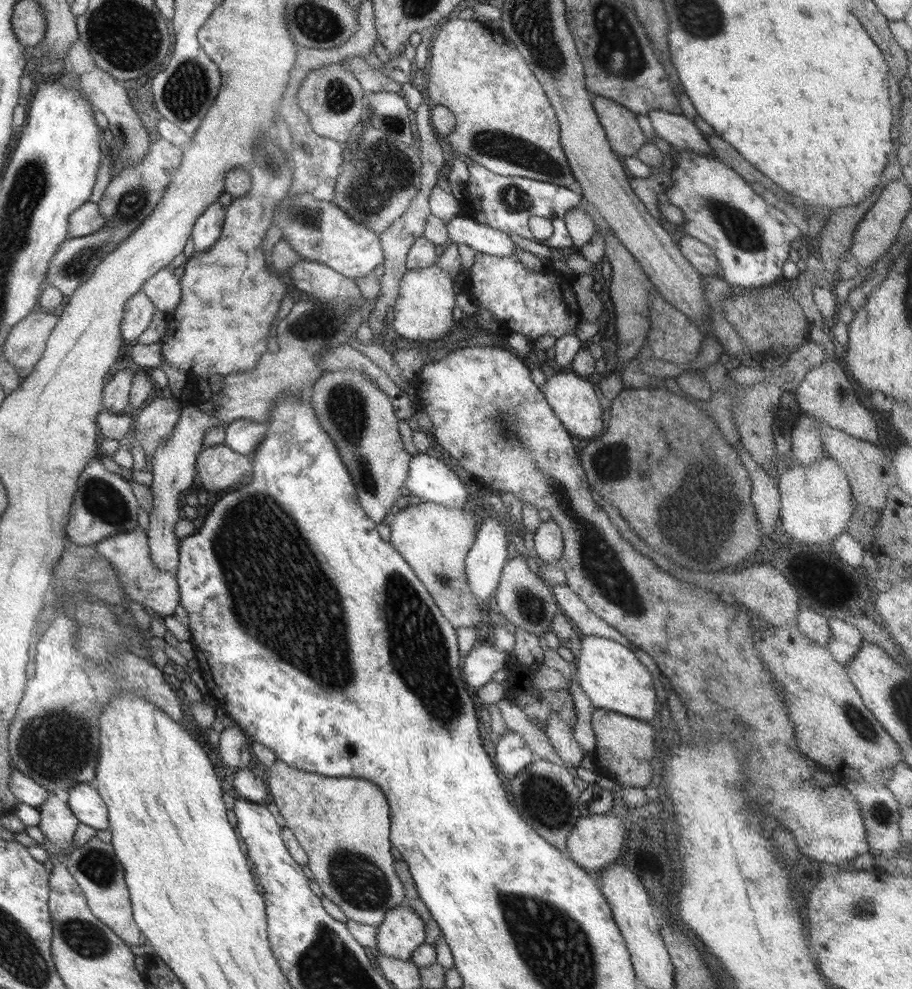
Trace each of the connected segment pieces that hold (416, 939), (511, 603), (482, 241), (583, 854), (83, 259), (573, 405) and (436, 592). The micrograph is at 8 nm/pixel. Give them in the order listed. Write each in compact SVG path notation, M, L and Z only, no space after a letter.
M406 904L396 906L386 912L384 921L377 927L377 949L378 953L385 954L400 960L408 961L411 952L417 946L425 942L425 922L414 910Z
M520 553L504 565L497 590L493 592L493 596L500 608L500 616L504 616L517 629L521 628L538 637L542 642L541 645L545 647L543 637L548 630L551 630L552 620L555 614L560 611L559 604L550 587L546 586L542 579L530 570L526 559Z
M459 214L445 222L449 240L452 243L467 244L476 253L505 257L514 253L517 245L512 242L508 233L490 228L477 220Z
M635 809L625 817L618 818L612 814L592 815L580 817L568 836L568 856L574 860L588 875L597 876L597 873L608 865L615 863L620 856L622 845L626 841L626 823L633 821Z
M163 137L151 143L148 154L138 165L128 165L118 175L112 177L110 184L97 202L105 223L98 232L80 238L64 241L53 254L45 272L45 285L56 287L64 296L72 296L76 289L89 279L96 264L100 264L109 252L118 248L124 240L152 214L156 205L162 200L167 186L173 181L180 162L183 149Z
M563 371L546 380L542 391L548 405L552 407L555 415L571 436L590 439L602 434L604 428L602 408L600 408L598 396L596 396L594 391L592 379L580 378L571 371Z
M421 503L420 505L408 505L406 508L396 508L396 517L390 523L391 545L400 553L400 556L414 570L414 574L420 578L420 582L426 587L436 606L444 615L444 618L455 628L475 629L481 625L480 613L483 606L479 604L476 595L473 595L467 582L466 556L476 540L476 520L473 512L465 508L448 508L434 503Z

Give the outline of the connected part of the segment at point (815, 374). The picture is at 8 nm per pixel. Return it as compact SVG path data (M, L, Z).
M835 359L822 360L821 366L810 370L798 390L795 392L797 404L802 414L816 416L818 421L826 423L838 431L859 438L869 443L878 443L878 428L872 415L873 409L864 407L855 396L858 389L850 376L846 375L843 368Z

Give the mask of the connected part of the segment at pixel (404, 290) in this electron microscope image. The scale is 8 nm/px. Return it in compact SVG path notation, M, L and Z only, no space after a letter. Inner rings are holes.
M435 263L428 268L407 270L400 282L399 295L393 306L394 330L408 340L438 340L450 334L456 321L452 310L457 306L457 293L454 292L454 280L448 273Z

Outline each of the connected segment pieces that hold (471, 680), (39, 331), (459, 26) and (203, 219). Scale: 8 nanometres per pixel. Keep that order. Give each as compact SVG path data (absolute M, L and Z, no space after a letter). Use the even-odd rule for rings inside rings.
M477 646L462 658L461 675L468 686L478 689L492 676L508 667L510 654L500 652L494 647Z
M36 309L26 319L20 320L18 324L11 328L11 332L3 344L1 355L16 368L22 380L35 371L36 364L43 358L46 341L52 334L52 329L58 324L58 321L59 316Z
M457 17L440 29L430 49L430 100L449 108L456 117L455 129L444 143L500 176L544 181L582 193L561 145L556 113L542 85L501 33L482 22Z
M218 200L198 217L191 232L196 251L208 250L218 240L225 223L226 209Z

